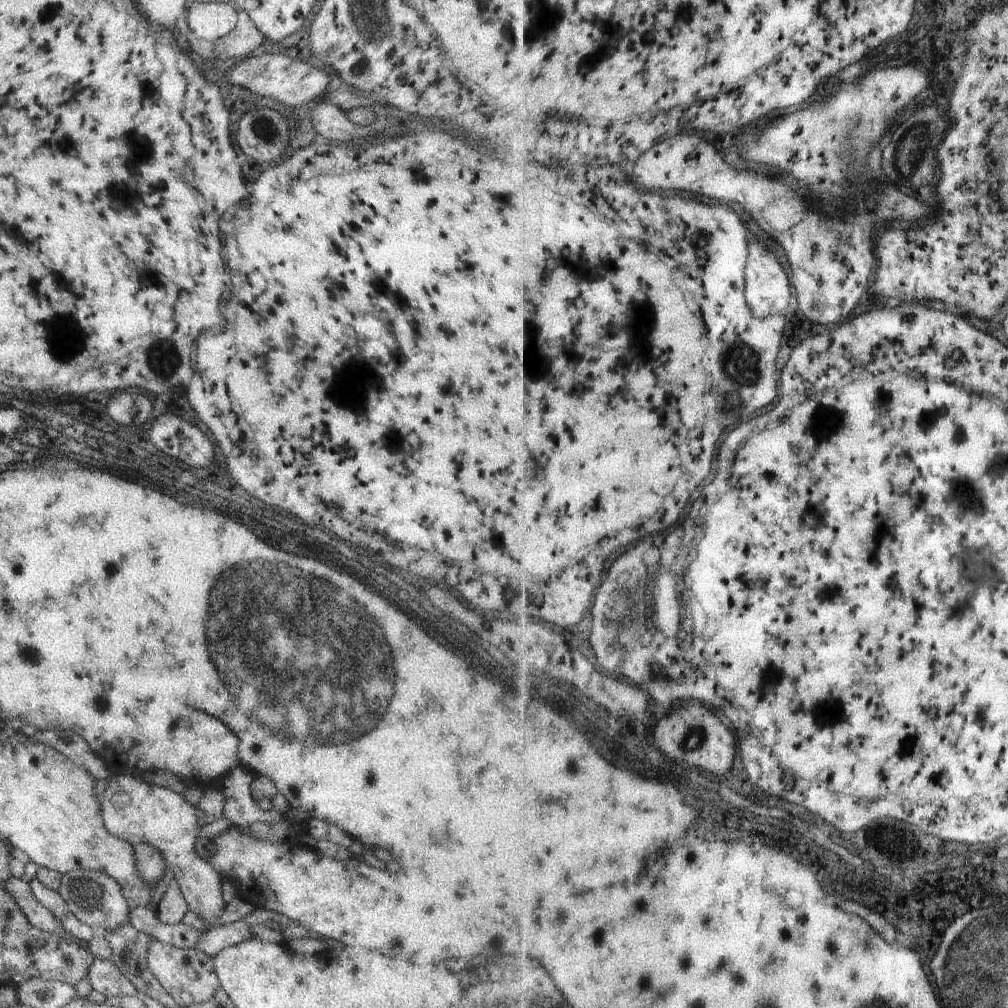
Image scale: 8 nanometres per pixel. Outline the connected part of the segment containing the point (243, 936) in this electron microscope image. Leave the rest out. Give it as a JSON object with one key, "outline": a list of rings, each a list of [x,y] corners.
{"outline":[[[238,920],[206,930],[201,939],[201,944],[196,950],[214,958],[224,948],[240,944],[254,936],[251,934],[250,928],[248,923]]]}

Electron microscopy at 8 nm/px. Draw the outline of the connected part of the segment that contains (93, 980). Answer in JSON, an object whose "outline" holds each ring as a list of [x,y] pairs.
{"outline":[[[92,957],[89,968],[89,981],[92,991],[105,998],[117,996],[136,996],[137,988],[123,975],[112,959],[102,960]]]}

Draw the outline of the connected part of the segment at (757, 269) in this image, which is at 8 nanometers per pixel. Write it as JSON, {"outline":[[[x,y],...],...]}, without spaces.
{"outline":[[[752,232],[748,260],[748,300],[752,302],[752,310],[756,310],[760,318],[784,312],[792,296],[792,282],[784,266]]]}

